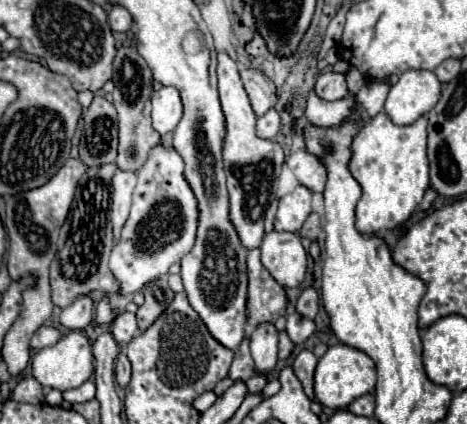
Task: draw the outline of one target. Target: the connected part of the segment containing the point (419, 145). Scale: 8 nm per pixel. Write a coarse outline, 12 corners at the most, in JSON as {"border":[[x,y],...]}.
{"border":[[427,118],[351,140],[355,228],[407,222],[429,188]]}

